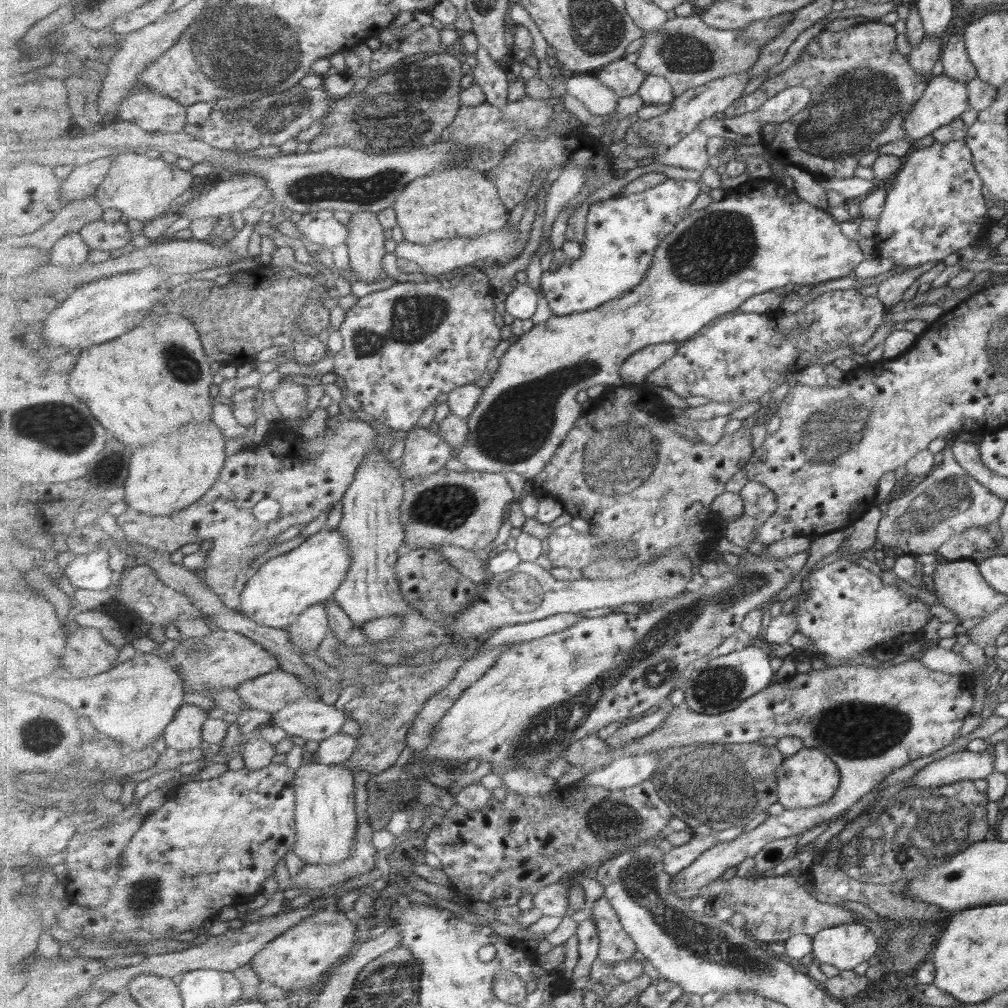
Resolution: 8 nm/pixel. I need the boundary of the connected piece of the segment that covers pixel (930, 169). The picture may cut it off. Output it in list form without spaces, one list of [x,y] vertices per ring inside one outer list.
[[[963,140],[961,141],[949,141],[945,144],[933,141],[929,146],[918,148],[911,152],[908,156],[902,158],[902,165],[900,169],[894,174],[894,176],[889,180],[891,188],[889,193],[885,195],[884,205],[881,214],[877,218],[877,233],[872,237],[873,239],[873,256],[881,259],[889,259],[895,266],[903,266],[906,270],[915,269],[919,266],[924,266],[924,268],[935,264],[936,262],[943,262],[945,257],[950,254],[955,253],[961,248],[966,248],[970,244],[974,244],[977,240],[986,239],[987,230],[992,224],[992,221],[987,216],[987,209],[983,204],[985,204],[986,199],[981,196],[981,179],[975,172],[972,163],[972,156],[970,155],[970,150],[965,146]]]

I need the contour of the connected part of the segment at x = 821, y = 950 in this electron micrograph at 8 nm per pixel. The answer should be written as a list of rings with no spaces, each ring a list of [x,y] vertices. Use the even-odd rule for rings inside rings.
[[[860,923],[840,924],[817,931],[812,939],[812,956],[818,963],[831,964],[838,971],[851,971],[857,964],[874,955],[877,939],[867,927]]]

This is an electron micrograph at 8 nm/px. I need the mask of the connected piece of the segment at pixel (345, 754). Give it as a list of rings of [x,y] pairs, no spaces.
[[[335,734],[325,741],[319,742],[313,757],[319,764],[347,764],[357,749],[357,740],[349,734]]]

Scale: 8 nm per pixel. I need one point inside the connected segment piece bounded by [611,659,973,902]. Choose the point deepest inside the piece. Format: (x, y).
(869, 721)

